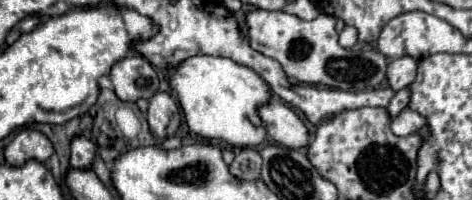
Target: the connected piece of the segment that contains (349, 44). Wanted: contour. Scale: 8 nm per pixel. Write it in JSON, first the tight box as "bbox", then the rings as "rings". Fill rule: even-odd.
{"bbox":[339,26,357,48],"rings":[[[345,26],[343,32],[339,34],[339,44],[341,44],[343,48],[353,48],[353,46],[357,44],[357,32],[355,32],[355,28]]]}

